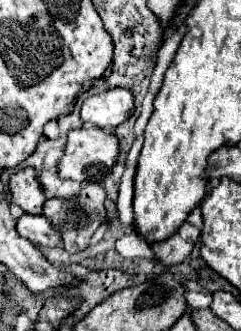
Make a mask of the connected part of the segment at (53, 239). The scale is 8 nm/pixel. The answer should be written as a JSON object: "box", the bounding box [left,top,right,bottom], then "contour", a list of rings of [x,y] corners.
{"box":[17,213,61,247],"contour":[[[25,213],[17,221],[17,231],[35,247],[61,247],[61,231],[51,221],[47,221],[45,215]]]}

